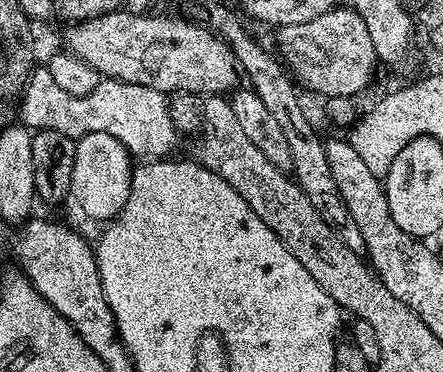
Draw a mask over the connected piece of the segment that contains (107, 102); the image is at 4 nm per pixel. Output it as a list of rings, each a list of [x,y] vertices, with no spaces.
[[[45,68],[32,69],[17,114],[22,125],[32,132],[52,130],[76,140],[93,132],[109,132],[109,136],[121,140],[128,152],[139,160],[166,159],[174,155],[171,153],[181,141],[179,129],[173,124],[171,103],[164,91],[116,78],[103,78],[89,96],[69,96],[69,92],[61,92]]]

